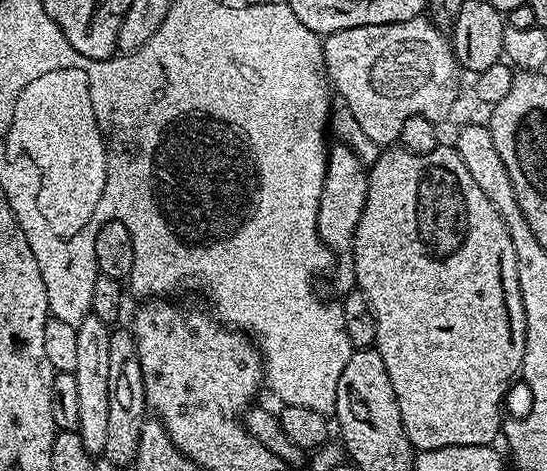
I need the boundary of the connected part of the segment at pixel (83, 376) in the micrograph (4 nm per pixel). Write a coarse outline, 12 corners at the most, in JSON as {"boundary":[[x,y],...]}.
{"boundary":[[77,326],[76,432],[94,455],[107,447],[111,329]]}

